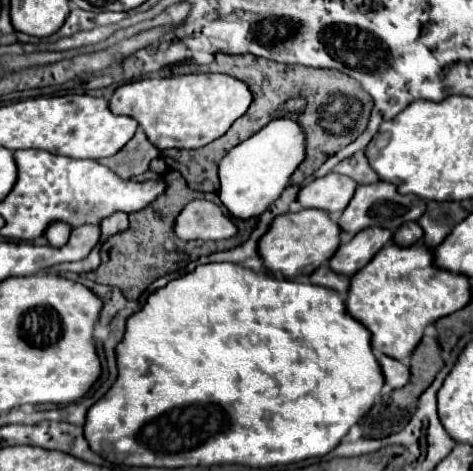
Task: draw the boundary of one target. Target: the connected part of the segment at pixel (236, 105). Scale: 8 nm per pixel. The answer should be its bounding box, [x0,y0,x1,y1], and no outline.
[110,74,252,150]

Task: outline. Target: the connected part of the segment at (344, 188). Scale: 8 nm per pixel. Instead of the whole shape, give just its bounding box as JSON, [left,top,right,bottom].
[298,172,356,214]

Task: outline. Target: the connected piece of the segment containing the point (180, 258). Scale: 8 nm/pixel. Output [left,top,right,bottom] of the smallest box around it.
[98,170,254,300]

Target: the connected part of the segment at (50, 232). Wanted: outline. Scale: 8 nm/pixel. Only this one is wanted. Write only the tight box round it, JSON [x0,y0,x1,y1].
[46,222,70,248]

